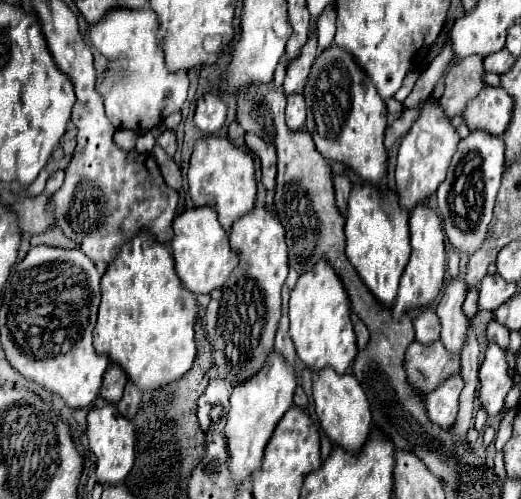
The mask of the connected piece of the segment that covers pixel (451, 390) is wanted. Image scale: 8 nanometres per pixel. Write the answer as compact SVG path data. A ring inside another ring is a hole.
M453 374L449 376L449 380L441 382L433 392L429 392L425 396L425 404L429 410L429 418L447 428L449 424L455 422L457 412L459 412L459 394L463 390L465 382L461 378L461 374Z

